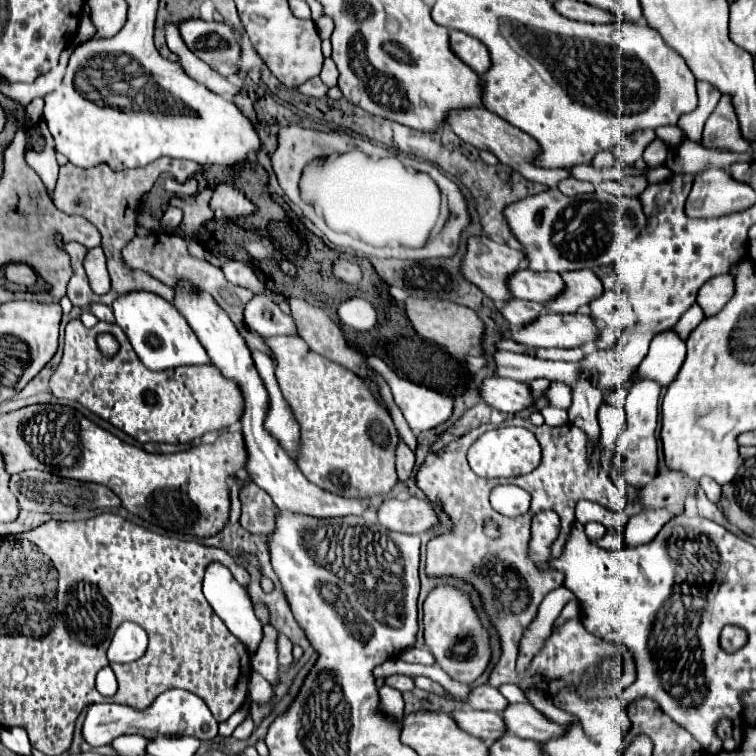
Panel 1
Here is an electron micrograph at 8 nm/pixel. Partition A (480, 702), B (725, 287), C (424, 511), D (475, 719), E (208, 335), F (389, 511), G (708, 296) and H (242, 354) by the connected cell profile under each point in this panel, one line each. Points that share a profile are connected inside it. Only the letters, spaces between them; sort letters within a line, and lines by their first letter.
A
B G
C F
D
E H

